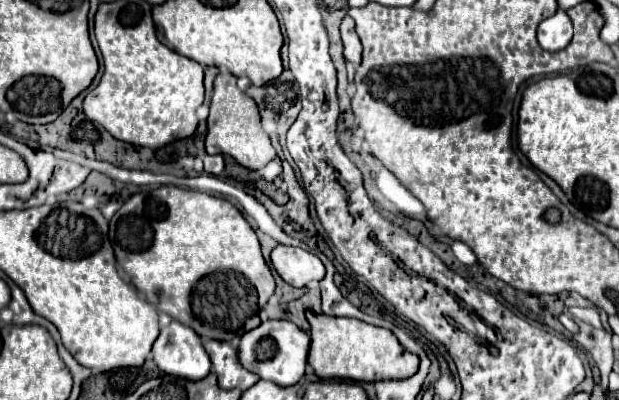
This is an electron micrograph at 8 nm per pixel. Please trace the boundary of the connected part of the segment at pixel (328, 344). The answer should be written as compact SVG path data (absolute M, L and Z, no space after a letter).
M306 311L306 317L310 321L312 337L308 363L314 367L320 379L342 377L372 383L380 379L406 379L418 371L420 365L418 355L406 351L390 329L368 325L358 319L316 315L314 311Z

